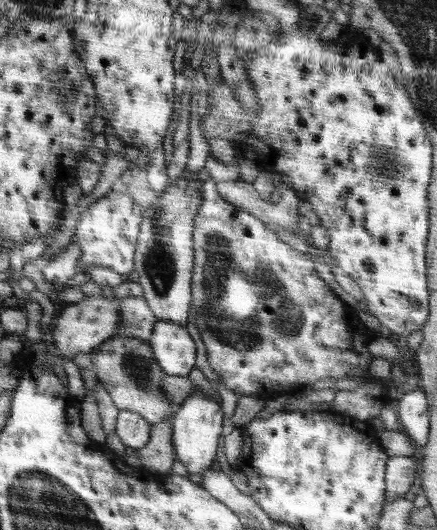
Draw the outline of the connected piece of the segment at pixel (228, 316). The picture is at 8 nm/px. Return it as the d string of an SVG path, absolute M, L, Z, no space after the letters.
M213 180L203 182L203 208L199 207L199 220L194 221L195 226L195 308L191 308L191 314L195 319L195 324L207 351L209 366L215 370L215 374L221 378L221 382L226 388L233 390L239 395L251 395L258 393L265 382L289 382L295 384L296 388L304 388L313 385L321 378L331 376L335 381L346 378L352 370L367 371L371 364L371 356L368 351L368 344L377 338L378 332L370 330L362 324L356 314L353 318L347 318L345 304L331 292L331 288L319 278L315 272L313 264L309 264L307 256L294 249L289 244L281 242L275 232L267 230L263 226L263 221L255 217L253 213L246 212L246 209L239 210L237 205L233 206L230 202L225 202L225 198L218 193L218 188Z

